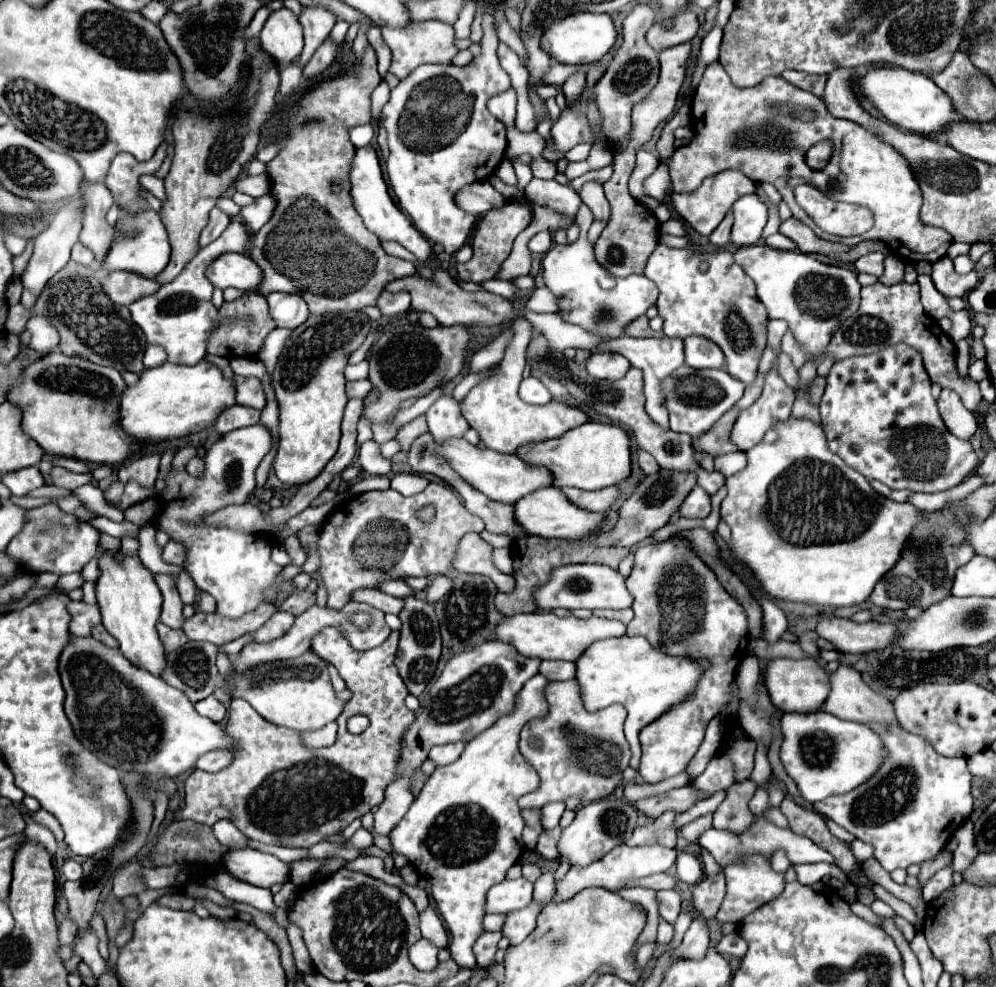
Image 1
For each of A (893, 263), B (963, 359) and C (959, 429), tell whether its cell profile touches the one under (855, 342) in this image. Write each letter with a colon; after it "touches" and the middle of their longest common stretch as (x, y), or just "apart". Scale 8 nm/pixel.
A: touches (890, 284)
B: touches (956, 364)
C: touches (960, 399)

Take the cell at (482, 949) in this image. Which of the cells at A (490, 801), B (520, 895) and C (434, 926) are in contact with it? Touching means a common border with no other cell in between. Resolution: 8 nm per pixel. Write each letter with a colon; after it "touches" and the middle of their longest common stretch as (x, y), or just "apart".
A: touches (473, 951)
B: apart
C: apart

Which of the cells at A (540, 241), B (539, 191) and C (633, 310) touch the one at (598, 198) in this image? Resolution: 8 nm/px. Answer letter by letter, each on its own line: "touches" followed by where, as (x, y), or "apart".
A: apart
B: touches (580, 197)
C: touches (589, 208)

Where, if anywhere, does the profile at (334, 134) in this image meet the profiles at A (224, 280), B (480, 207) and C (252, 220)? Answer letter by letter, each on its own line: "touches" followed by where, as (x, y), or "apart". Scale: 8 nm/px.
A: touches (259, 266)
B: apart
C: touches (273, 213)

